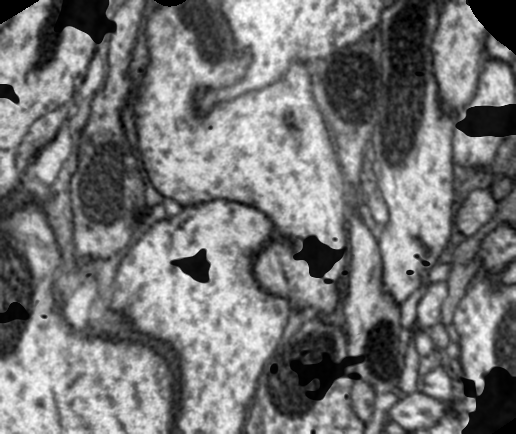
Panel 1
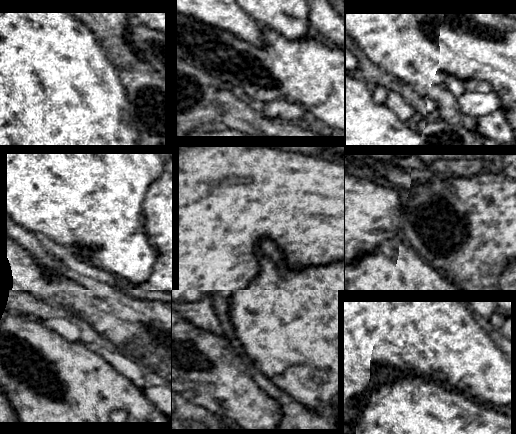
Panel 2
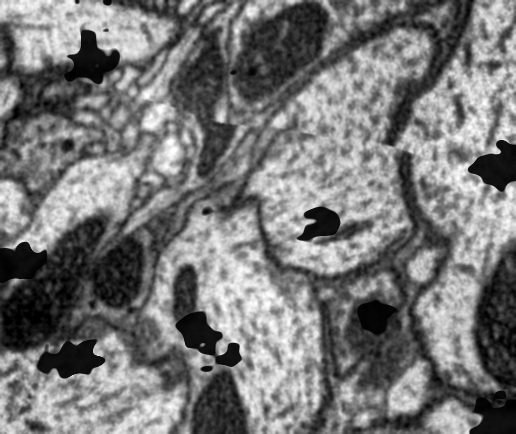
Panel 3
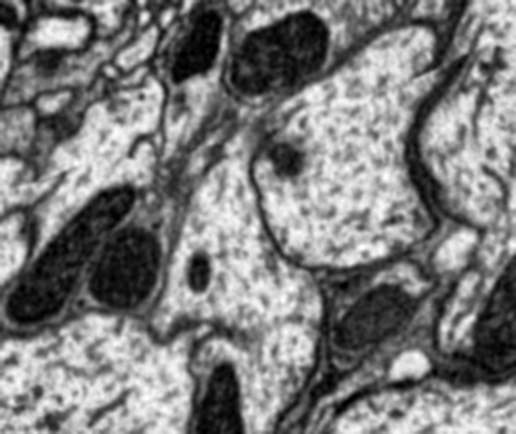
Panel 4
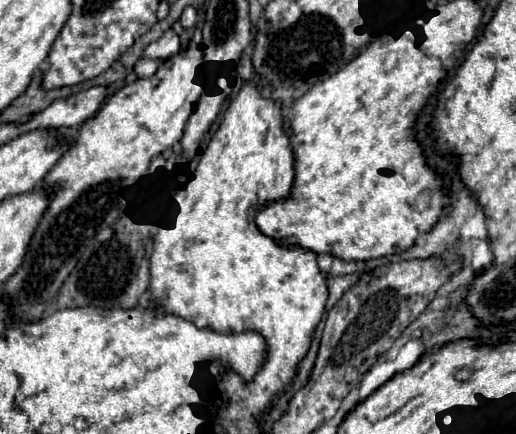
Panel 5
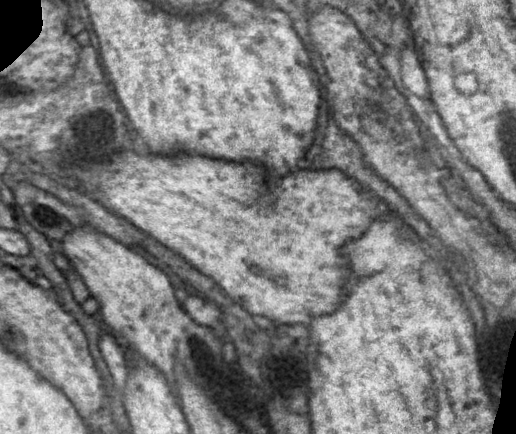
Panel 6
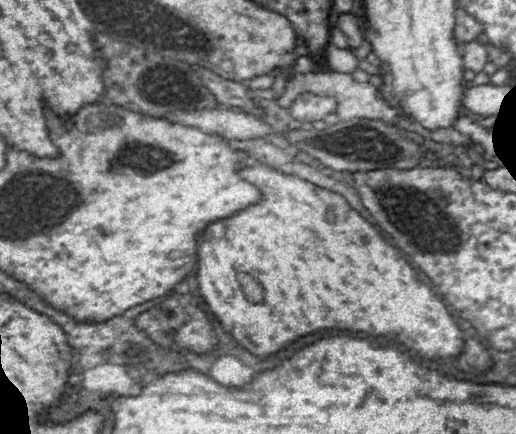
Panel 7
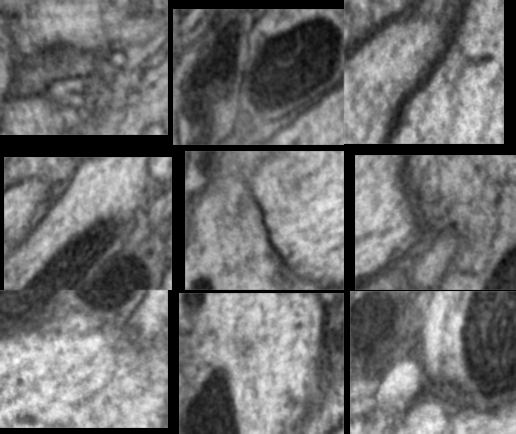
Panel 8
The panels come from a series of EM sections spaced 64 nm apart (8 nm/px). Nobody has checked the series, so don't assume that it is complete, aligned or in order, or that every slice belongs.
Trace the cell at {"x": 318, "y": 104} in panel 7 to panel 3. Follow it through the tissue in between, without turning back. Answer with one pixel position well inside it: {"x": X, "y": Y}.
{"x": 168, "y": 160}

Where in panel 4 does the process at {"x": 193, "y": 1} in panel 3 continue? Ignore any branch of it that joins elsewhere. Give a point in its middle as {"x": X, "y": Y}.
{"x": 166, "y": 17}

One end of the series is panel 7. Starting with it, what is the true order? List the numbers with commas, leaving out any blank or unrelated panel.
7, 3, 8, 4, 1, 5, 2, 6

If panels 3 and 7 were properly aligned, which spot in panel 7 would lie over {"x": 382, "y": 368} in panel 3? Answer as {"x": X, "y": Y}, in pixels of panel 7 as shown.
{"x": 135, "y": 357}

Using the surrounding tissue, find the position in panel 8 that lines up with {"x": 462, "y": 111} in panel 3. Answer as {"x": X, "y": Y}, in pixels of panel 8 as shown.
{"x": 455, "y": 108}

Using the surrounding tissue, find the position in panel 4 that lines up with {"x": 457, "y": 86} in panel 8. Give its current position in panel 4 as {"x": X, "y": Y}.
{"x": 474, "y": 94}

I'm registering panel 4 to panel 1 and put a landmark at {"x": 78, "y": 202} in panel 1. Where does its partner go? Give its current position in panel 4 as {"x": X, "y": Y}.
{"x": 410, "y": 314}

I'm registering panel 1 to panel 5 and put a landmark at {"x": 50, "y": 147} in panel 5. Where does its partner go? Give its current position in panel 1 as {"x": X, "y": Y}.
{"x": 463, "y": 171}

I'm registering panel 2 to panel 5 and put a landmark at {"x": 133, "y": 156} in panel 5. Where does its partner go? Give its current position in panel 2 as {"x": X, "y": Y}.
{"x": 300, "y": 87}

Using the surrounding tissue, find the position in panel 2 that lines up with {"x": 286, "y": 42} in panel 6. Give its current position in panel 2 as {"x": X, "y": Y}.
{"x": 300, "y": 389}

